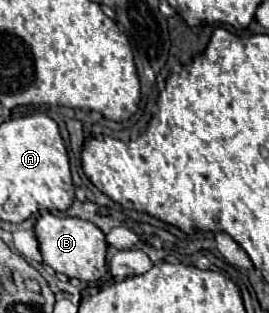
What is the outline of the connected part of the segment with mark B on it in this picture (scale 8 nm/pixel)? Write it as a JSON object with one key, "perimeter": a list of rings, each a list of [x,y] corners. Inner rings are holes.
{"perimeter":[[[43,214],[37,218],[35,234],[39,240],[43,262],[55,272],[61,272],[69,278],[77,278],[81,282],[97,282],[107,274],[107,242],[105,234],[95,224],[73,216],[59,218],[53,214]]]}

